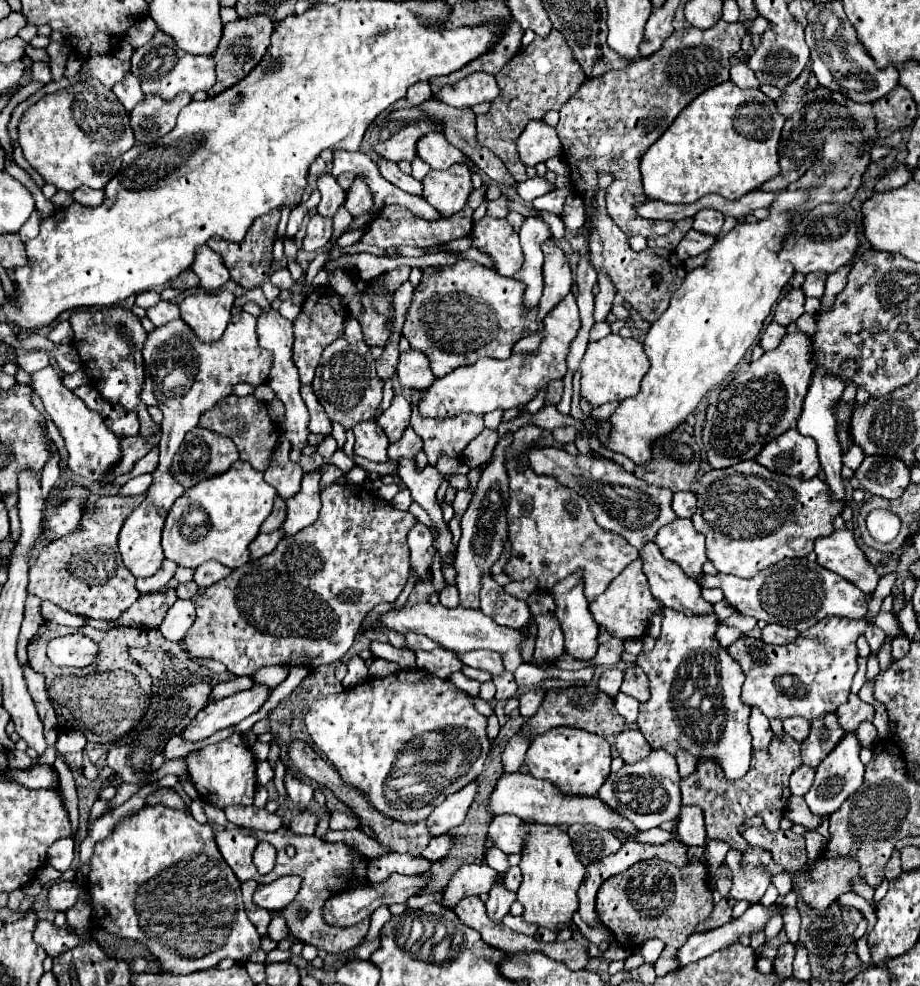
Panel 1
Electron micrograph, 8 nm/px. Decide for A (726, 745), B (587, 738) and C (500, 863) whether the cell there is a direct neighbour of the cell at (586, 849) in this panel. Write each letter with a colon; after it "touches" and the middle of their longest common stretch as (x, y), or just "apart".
A: apart
B: apart
C: apart

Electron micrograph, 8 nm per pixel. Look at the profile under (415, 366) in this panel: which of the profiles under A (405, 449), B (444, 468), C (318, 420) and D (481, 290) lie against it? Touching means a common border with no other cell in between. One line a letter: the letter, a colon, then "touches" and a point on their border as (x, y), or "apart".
A: apart
B: apart
C: apart
D: touches (428, 360)

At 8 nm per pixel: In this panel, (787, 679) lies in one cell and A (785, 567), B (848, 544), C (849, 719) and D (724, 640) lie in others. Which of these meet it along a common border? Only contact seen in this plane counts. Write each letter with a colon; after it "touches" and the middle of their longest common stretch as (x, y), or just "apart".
A: touches (838, 616)
B: touches (876, 585)
C: touches (842, 704)
D: touches (733, 642)

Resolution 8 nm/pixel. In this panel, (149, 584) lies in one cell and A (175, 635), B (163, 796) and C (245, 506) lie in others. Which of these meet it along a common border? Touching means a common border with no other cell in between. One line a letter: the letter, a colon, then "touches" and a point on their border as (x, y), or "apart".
A: apart
B: apart
C: touches (172, 560)

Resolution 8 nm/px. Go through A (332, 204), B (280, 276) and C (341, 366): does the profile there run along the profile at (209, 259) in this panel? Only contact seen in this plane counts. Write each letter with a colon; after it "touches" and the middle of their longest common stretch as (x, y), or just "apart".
A: apart
B: apart
C: apart

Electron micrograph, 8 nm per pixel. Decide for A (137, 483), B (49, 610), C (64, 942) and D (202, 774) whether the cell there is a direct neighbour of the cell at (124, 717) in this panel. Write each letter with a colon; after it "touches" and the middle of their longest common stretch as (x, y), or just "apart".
A: apart
B: touches (64, 625)
C: apart
D: apart

